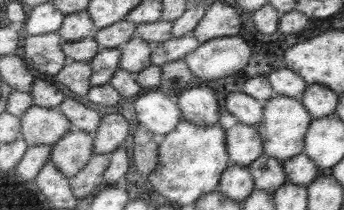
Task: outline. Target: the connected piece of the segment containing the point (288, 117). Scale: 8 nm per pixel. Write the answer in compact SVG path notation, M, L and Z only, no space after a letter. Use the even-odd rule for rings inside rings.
M274 96L262 103L262 121L257 127L257 132L263 142L263 153L276 160L288 160L303 151L304 135L311 122L311 117L302 106L300 100L288 96Z

